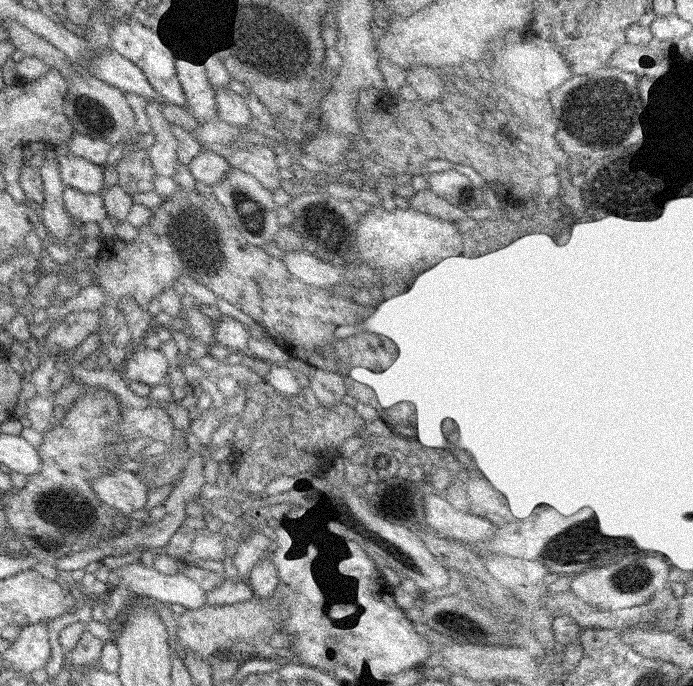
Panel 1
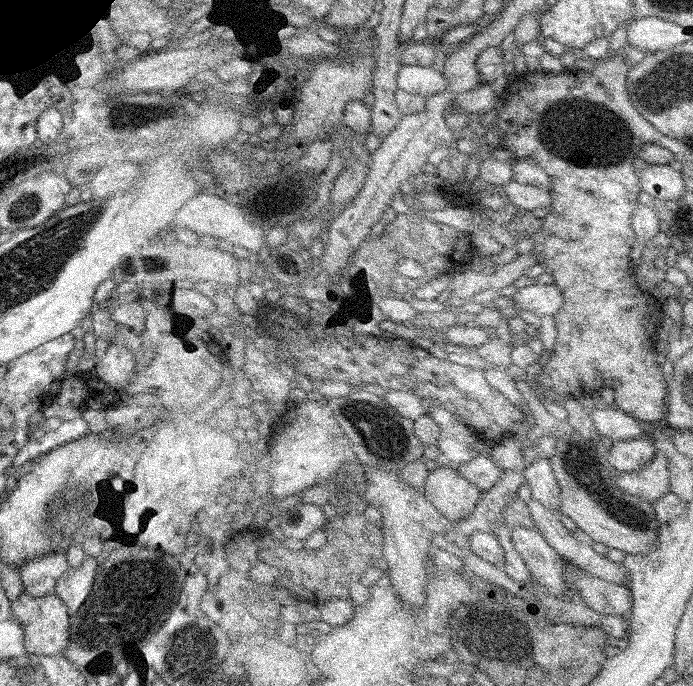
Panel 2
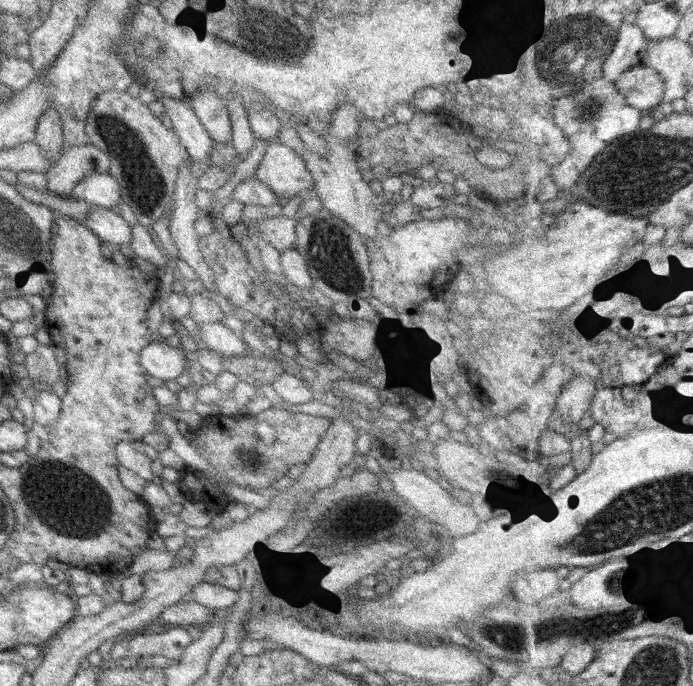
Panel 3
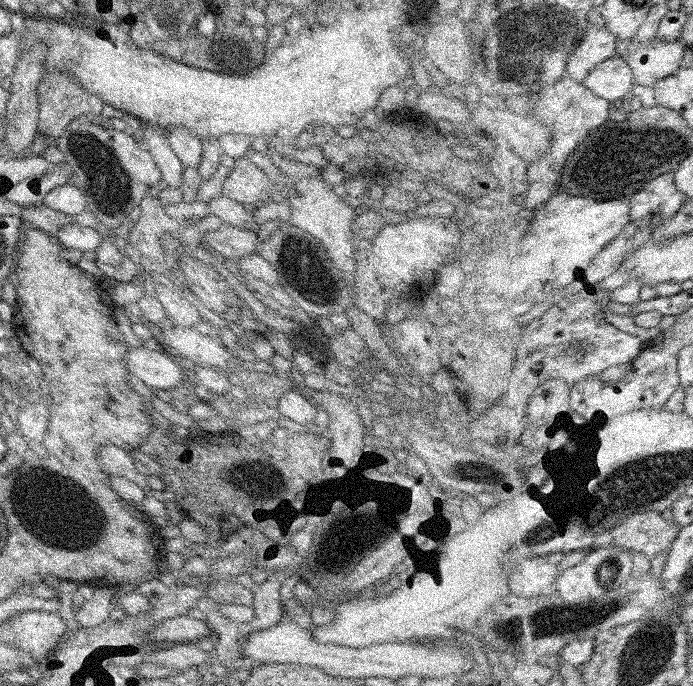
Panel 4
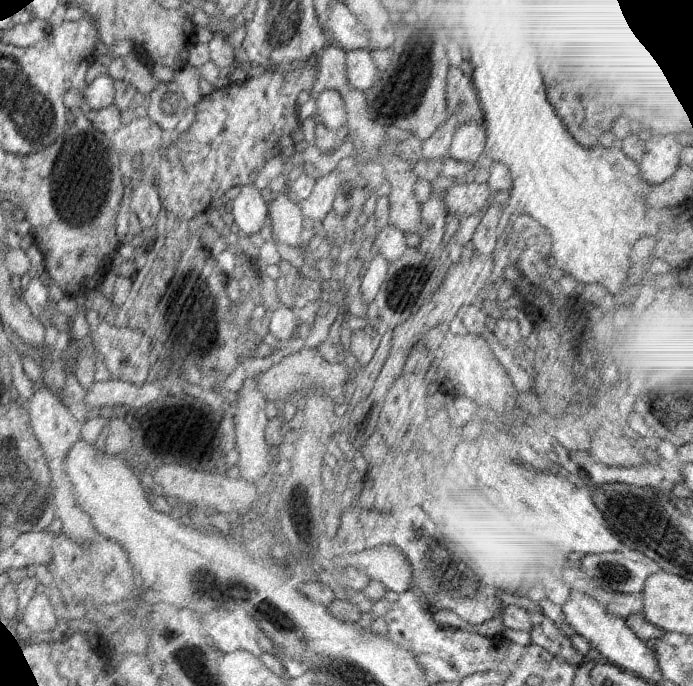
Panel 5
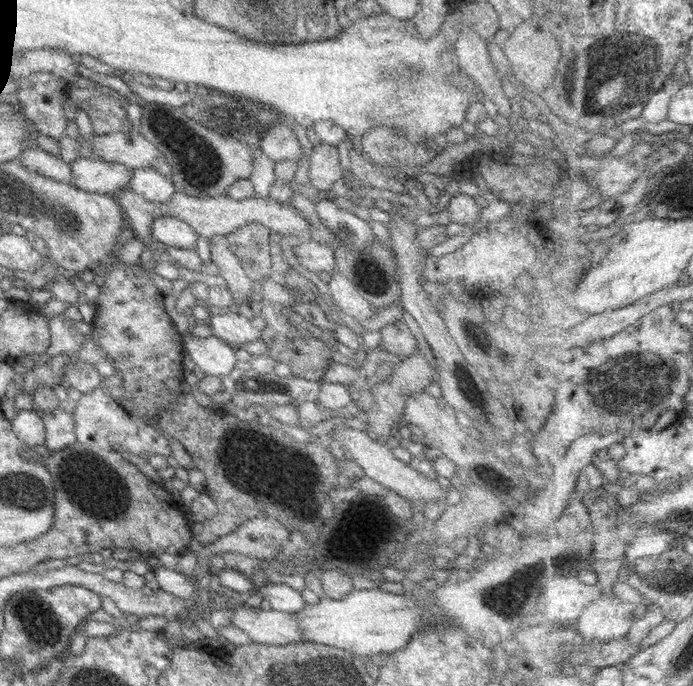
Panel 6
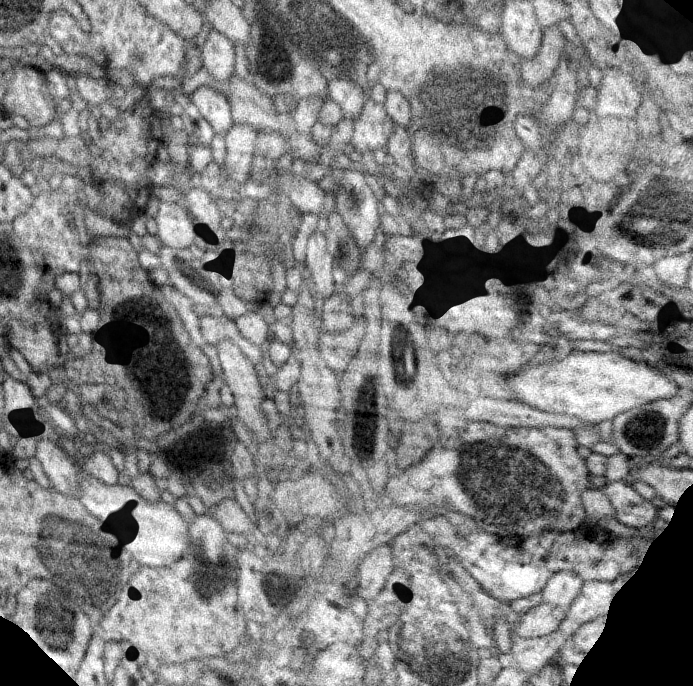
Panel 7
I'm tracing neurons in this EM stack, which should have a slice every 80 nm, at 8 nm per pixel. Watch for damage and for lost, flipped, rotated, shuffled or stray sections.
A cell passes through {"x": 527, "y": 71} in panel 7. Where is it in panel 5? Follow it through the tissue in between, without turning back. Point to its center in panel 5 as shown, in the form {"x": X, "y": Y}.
{"x": 679, "y": 187}

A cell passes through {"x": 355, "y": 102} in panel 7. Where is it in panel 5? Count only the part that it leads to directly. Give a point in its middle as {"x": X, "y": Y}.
{"x": 467, "y": 145}

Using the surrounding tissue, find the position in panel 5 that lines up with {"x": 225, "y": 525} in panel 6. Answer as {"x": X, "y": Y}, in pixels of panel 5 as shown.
{"x": 114, "y": 317}

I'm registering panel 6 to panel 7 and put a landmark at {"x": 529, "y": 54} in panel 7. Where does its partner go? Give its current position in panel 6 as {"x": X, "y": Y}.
{"x": 417, "y": 16}

